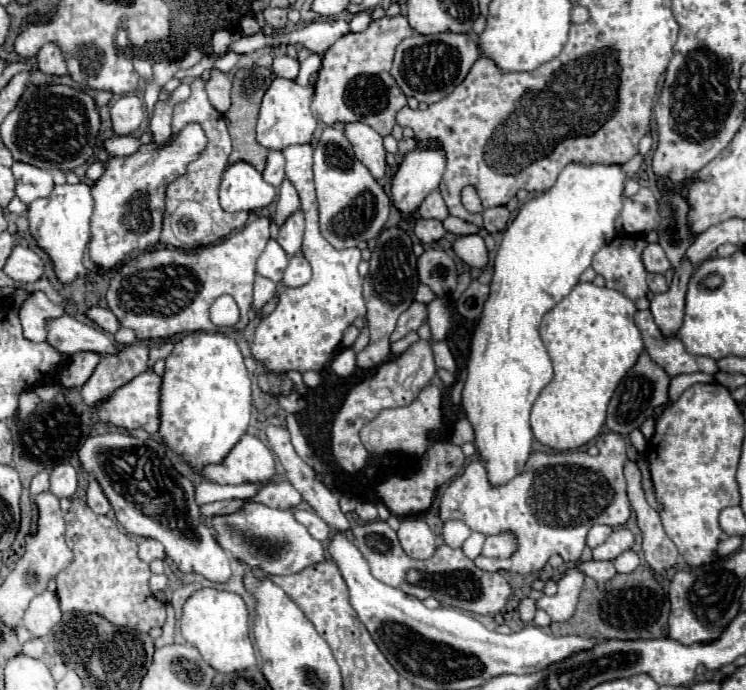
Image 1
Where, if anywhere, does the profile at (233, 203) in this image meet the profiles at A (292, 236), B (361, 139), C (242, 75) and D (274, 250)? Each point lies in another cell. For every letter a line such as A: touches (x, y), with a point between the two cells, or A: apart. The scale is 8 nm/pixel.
A: apart
B: apart
C: touches (246, 162)
D: apart

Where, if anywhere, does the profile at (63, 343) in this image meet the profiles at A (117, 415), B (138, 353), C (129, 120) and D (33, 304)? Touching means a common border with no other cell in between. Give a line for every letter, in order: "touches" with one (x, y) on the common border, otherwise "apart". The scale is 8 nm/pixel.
A: apart
B: touches (112, 353)
C: apart
D: touches (51, 320)

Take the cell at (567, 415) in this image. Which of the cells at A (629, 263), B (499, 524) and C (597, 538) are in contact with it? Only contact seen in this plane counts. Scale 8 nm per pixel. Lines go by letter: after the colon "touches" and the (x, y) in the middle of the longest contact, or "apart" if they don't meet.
A: touches (620, 292)
B: touches (567, 450)
C: apart

